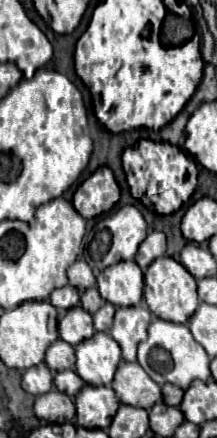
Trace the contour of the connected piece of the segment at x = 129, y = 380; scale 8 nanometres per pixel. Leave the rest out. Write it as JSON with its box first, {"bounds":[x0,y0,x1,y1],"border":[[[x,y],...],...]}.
{"bounds":[112,360,162,410],"border":[[[122,360],[116,370],[112,388],[116,390],[122,404],[138,406],[144,410],[150,410],[158,400],[162,400],[160,386],[144,372],[138,362]]]}

